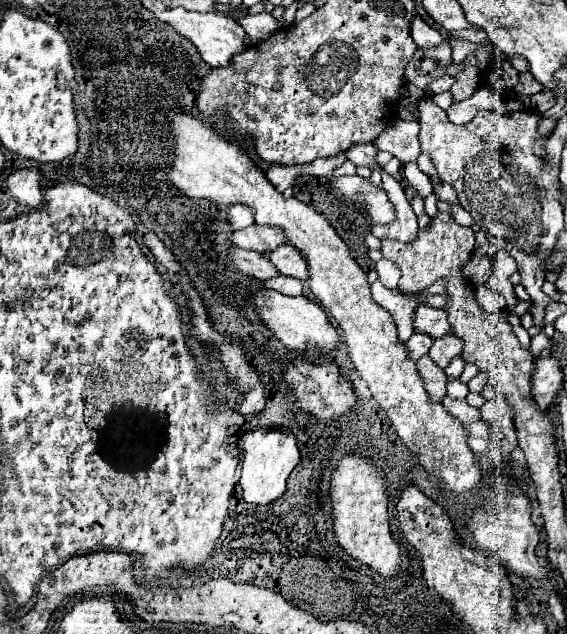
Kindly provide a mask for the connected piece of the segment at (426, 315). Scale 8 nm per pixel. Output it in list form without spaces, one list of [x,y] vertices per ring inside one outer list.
[[[421,304],[415,312],[415,330],[427,332],[431,338],[441,338],[443,334],[451,332],[445,310],[427,304]]]

